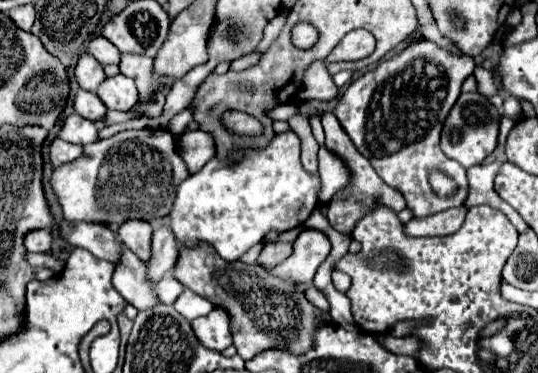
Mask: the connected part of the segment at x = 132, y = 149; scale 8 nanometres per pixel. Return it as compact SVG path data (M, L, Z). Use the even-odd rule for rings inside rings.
M125 130L107 140L99 140L83 146L83 154L75 162L65 162L63 166L53 170L51 188L67 220L103 222L111 228L117 228L125 218L141 218L151 222L159 216L169 214L171 204L175 200L175 190L187 176L189 176L187 166L179 158L169 130ZM103 164L105 164L105 186L101 184Z

